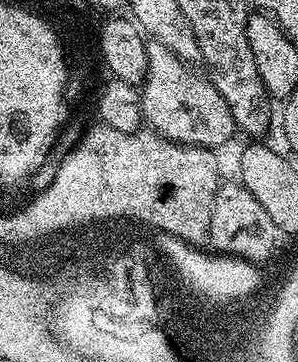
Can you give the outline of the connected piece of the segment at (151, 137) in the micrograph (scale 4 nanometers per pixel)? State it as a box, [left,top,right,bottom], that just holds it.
[39,124,221,248]

